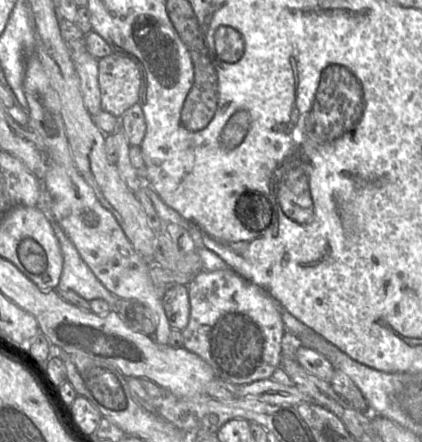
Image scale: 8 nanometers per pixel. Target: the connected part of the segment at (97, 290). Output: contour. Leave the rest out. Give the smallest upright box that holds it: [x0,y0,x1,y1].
[51,222,118,308]

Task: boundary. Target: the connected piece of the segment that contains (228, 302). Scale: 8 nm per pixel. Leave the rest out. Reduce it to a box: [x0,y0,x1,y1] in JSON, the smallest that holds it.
[181,269,286,388]

